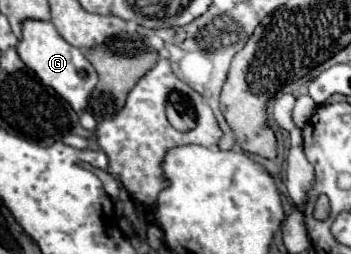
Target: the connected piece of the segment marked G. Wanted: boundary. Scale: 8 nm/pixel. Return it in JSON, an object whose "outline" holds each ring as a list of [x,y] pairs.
{"outline":[[[33,19],[25,21],[23,23],[23,41],[17,45],[17,51],[19,51],[19,57],[23,59],[23,63],[27,67],[31,67],[47,87],[53,87],[55,93],[59,97],[63,97],[77,113],[87,109],[87,101],[99,81],[99,75],[93,69],[93,65],[85,59],[85,55],[77,47],[69,45],[57,33],[57,29],[53,27],[51,21],[33,21]]]}

